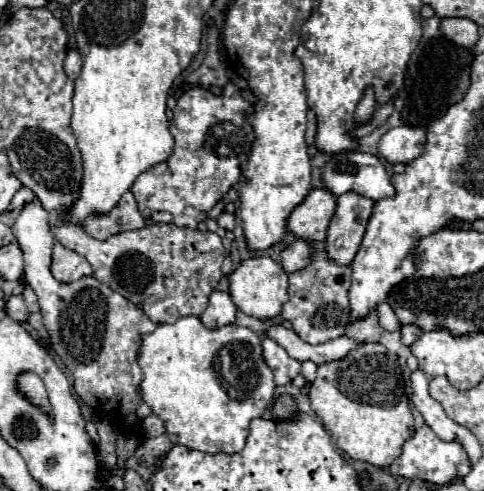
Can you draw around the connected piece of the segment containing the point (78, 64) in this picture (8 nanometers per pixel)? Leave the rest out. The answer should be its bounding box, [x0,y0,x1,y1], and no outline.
[64,49,82,79]

